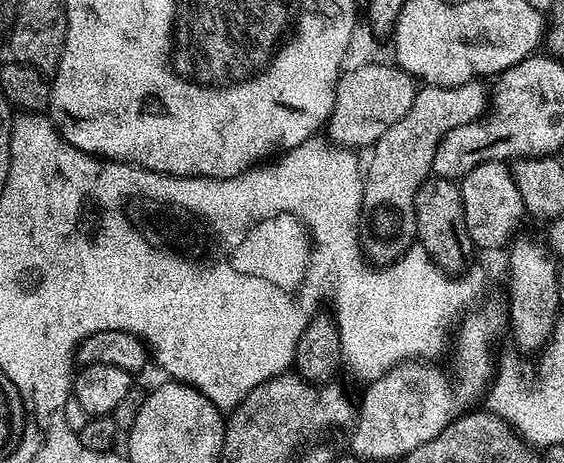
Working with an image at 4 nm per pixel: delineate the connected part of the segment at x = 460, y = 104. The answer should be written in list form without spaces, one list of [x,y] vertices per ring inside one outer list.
[[[473,80],[462,84],[461,86],[430,86],[427,84],[421,85],[417,89],[414,96],[414,104],[410,104],[410,112],[406,112],[406,116],[402,116],[402,120],[398,120],[398,124],[394,124],[391,128],[386,128],[386,132],[382,132],[382,136],[377,140],[376,145],[371,147],[370,154],[372,159],[366,162],[366,169],[363,171],[364,175],[364,195],[362,196],[362,204],[360,209],[362,211],[362,225],[360,227],[360,248],[369,263],[375,264],[380,268],[387,268],[400,259],[407,250],[412,249],[414,243],[417,241],[416,237],[416,189],[422,185],[432,174],[432,161],[434,160],[434,152],[438,152],[438,144],[450,131],[458,128],[467,122],[473,122],[475,118],[481,117],[486,110],[486,86],[480,80]]]

